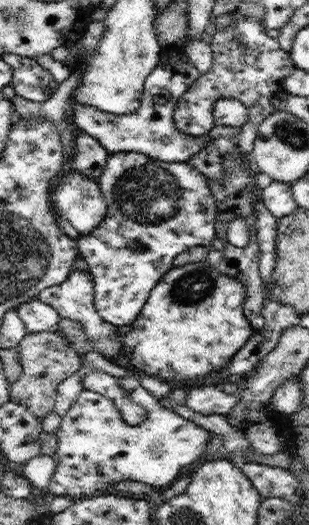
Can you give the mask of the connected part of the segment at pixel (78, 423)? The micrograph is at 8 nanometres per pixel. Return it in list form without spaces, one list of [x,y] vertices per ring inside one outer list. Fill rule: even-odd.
[[[135,377],[119,379],[120,385],[129,394],[129,398],[147,411],[146,420],[138,426],[128,426],[124,422],[122,413],[116,409],[110,399],[94,391],[83,389],[76,403],[62,417],[62,423],[56,433],[58,450],[55,453],[58,458],[58,467],[48,487],[53,495],[74,498],[92,497],[108,493],[114,487],[114,483],[120,483],[120,481],[140,481],[140,483],[151,485],[157,492],[179,481],[179,476],[190,464],[203,459],[210,432],[196,426],[196,423],[192,423],[189,419],[180,417],[174,410],[163,407],[162,401],[155,399]]]

